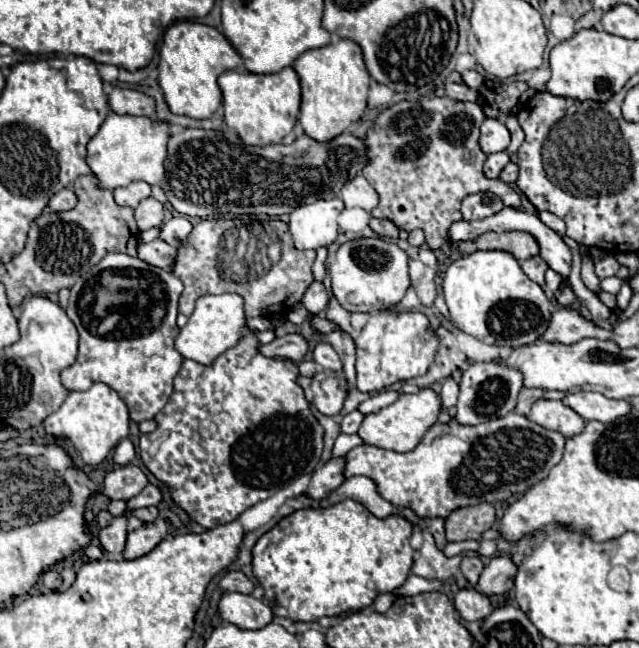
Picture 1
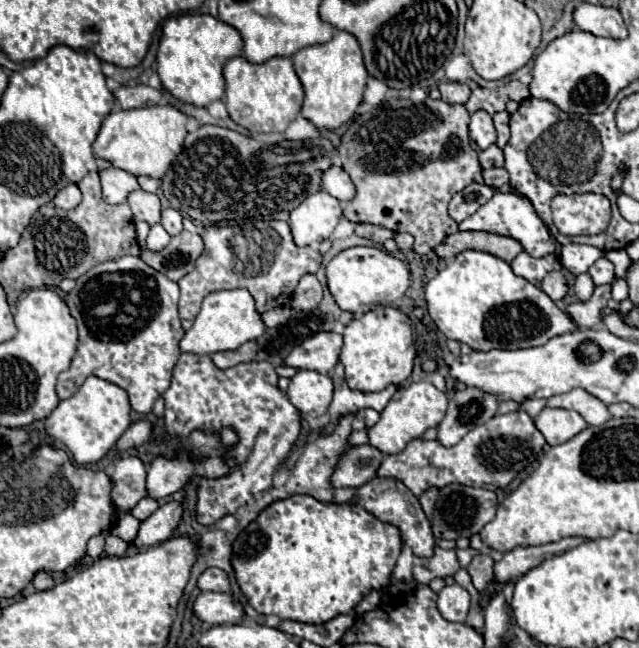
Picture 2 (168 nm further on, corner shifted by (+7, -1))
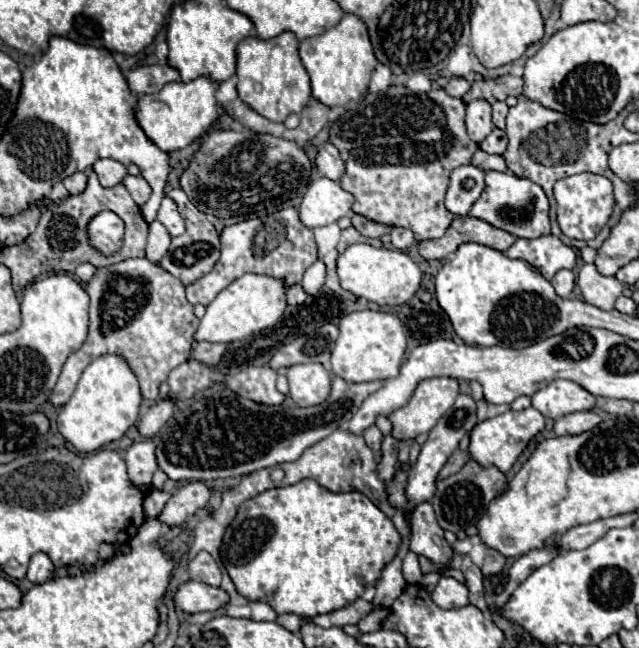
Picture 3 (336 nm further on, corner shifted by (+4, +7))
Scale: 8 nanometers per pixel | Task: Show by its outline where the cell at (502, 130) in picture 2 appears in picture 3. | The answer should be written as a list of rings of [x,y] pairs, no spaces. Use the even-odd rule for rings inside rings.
[[[494,102],[492,104],[492,122],[496,128],[500,128],[500,130],[506,128],[506,114],[508,114],[506,102]]]

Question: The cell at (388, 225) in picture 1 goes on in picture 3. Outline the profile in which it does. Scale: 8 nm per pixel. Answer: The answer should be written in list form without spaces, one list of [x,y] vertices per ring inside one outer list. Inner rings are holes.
[[[354,214],[354,216],[352,216],[352,226],[354,226],[360,234],[364,234],[364,236],[368,236],[368,238],[382,238],[384,234],[390,234],[390,232],[392,232],[390,226],[380,224],[380,222],[374,222],[374,220],[368,220],[368,218],[360,216],[360,214]]]

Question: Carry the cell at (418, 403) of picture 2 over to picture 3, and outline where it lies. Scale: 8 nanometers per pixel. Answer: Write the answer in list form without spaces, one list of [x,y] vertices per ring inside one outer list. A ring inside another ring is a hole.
[[[454,378],[422,380],[408,404],[388,416],[392,422],[392,436],[400,442],[406,442],[422,432],[430,432],[438,418],[454,404],[458,392],[458,382]]]

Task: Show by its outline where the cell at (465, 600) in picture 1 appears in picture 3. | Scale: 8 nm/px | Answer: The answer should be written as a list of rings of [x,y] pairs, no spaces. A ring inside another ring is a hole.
[[[440,578],[432,592],[432,600],[440,608],[462,608],[468,604],[468,588],[466,584],[454,580],[454,578]]]

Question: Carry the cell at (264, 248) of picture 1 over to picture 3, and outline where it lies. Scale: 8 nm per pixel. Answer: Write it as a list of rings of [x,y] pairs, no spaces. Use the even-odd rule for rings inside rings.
[[[294,208],[274,212],[262,220],[254,218],[238,222],[234,226],[226,226],[220,232],[220,244],[220,258],[212,272],[186,286],[186,298],[190,304],[208,306],[220,290],[224,290],[230,282],[248,272],[282,280],[284,288],[290,288],[298,284],[302,280],[304,270],[312,262],[316,262],[314,234],[310,228],[304,228]]]

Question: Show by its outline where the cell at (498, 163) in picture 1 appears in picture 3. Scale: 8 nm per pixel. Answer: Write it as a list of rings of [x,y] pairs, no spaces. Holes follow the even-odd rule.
[[[494,128],[492,134],[490,134],[486,140],[482,140],[478,146],[480,146],[484,152],[488,152],[488,154],[504,154],[504,150],[506,150],[506,146],[508,146],[508,138],[506,138],[506,134],[504,134],[502,130]]]

